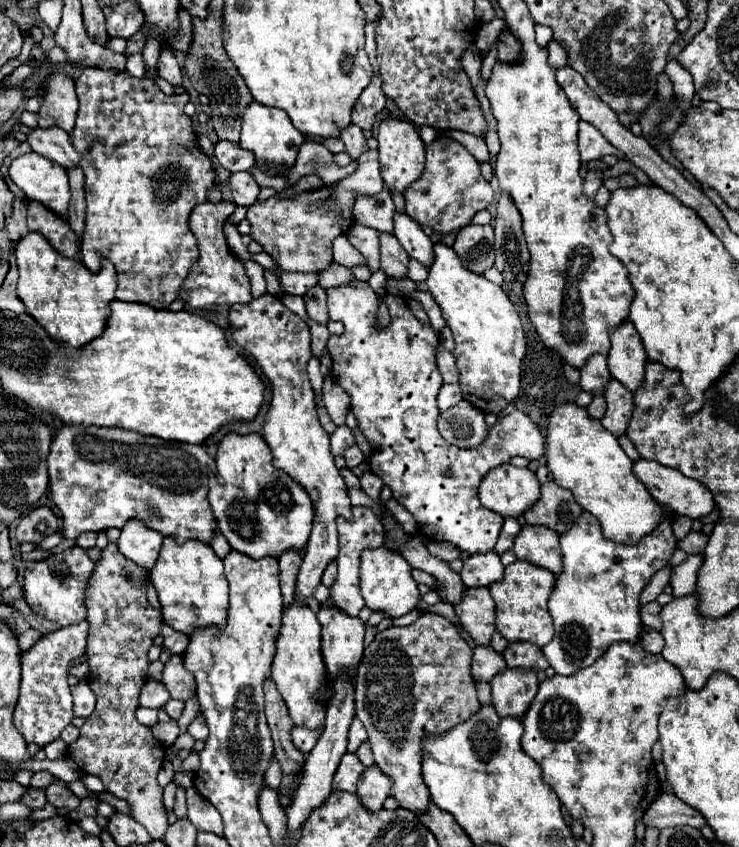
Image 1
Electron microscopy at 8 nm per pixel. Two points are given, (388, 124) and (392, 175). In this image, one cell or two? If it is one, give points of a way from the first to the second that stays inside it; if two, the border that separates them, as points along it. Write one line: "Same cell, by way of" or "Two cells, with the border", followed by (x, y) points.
Same cell, by way of (401, 160)

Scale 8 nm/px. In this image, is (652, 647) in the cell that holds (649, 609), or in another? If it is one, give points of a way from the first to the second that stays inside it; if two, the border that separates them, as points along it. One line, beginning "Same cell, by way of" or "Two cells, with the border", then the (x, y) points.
Two cells, with the border (643, 627), (650, 627), (655, 631), (661, 632)

